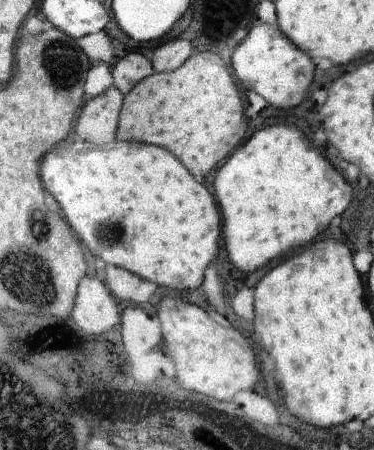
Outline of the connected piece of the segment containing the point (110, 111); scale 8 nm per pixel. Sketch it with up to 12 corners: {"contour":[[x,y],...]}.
{"contour":[[115,86],[90,99],[76,137],[113,141],[124,95]]}

